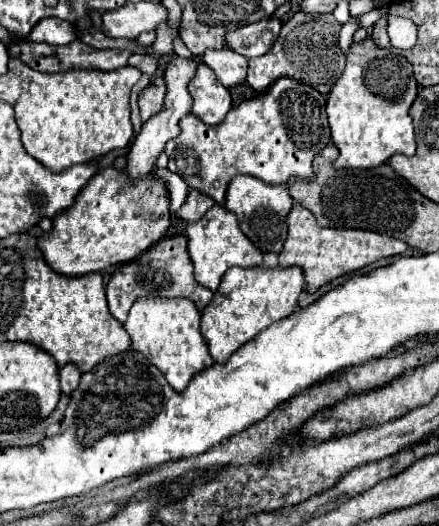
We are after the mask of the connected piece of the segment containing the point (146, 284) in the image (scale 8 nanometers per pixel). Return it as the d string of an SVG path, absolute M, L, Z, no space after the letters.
M174 236L174 238L164 238L158 244L154 244L150 250L146 250L144 254L140 254L140 258L120 266L108 286L106 286L106 298L108 298L108 308L110 314L124 324L128 318L128 310L130 306L144 296L162 296L162 298L188 298L196 304L198 310L204 310L206 304L212 300L212 292L202 288L192 274L192 260L188 258L188 250L186 250L186 238L184 236Z

